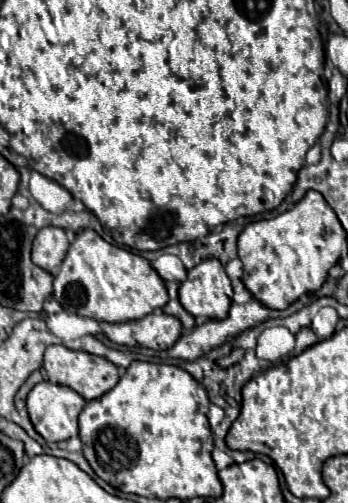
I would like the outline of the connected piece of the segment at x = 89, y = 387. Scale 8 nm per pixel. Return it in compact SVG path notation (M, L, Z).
M52 344L52 346L46 348L46 354L44 354L44 370L48 372L48 380L50 382L70 386L84 400L94 400L94 398L102 396L104 392L108 392L110 388L114 388L116 382L118 382L118 378L120 378L118 366L112 364L108 358L94 356L94 354L82 352L82 350L72 350L72 348L66 348L62 344L58 344L58 346Z

